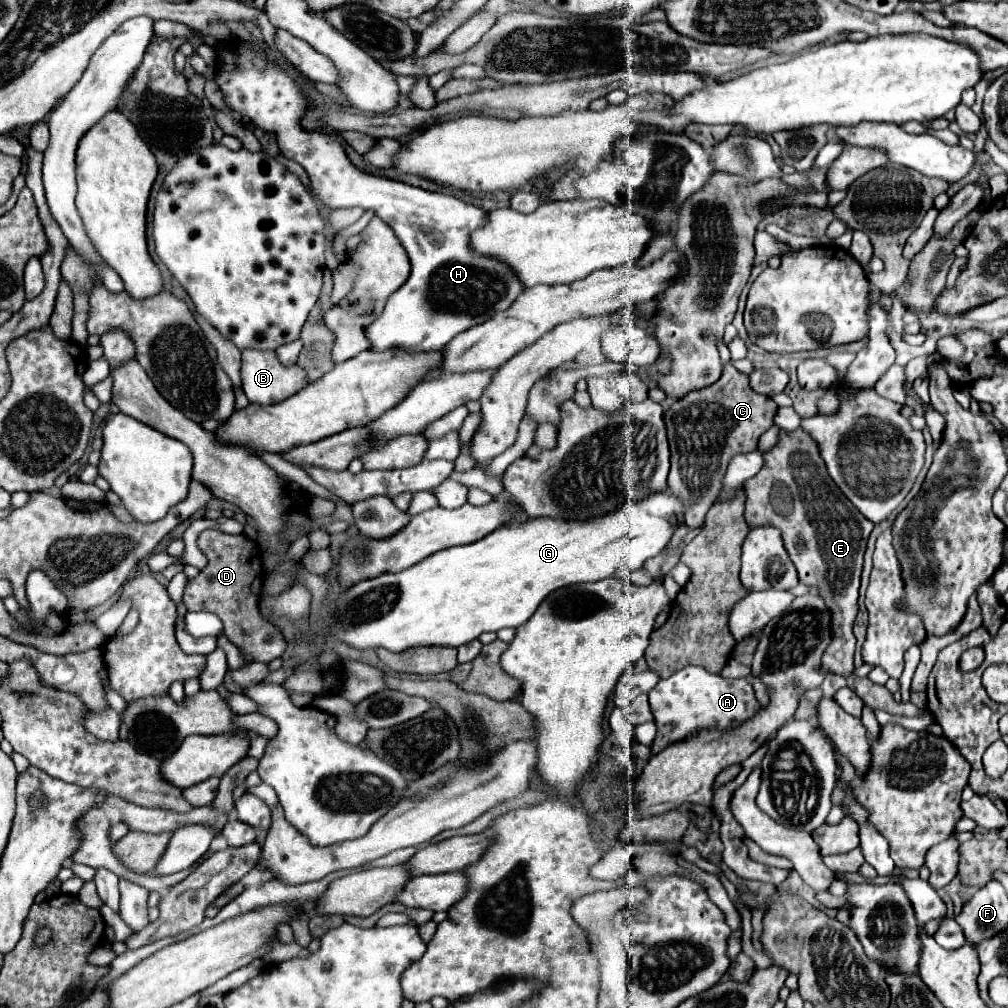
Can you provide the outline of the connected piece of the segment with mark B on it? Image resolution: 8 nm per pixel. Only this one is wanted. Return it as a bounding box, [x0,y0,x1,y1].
[241,350,309,404]

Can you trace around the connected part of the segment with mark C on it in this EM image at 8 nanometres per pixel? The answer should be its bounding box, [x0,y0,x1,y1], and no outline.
[665,364,777,528]

